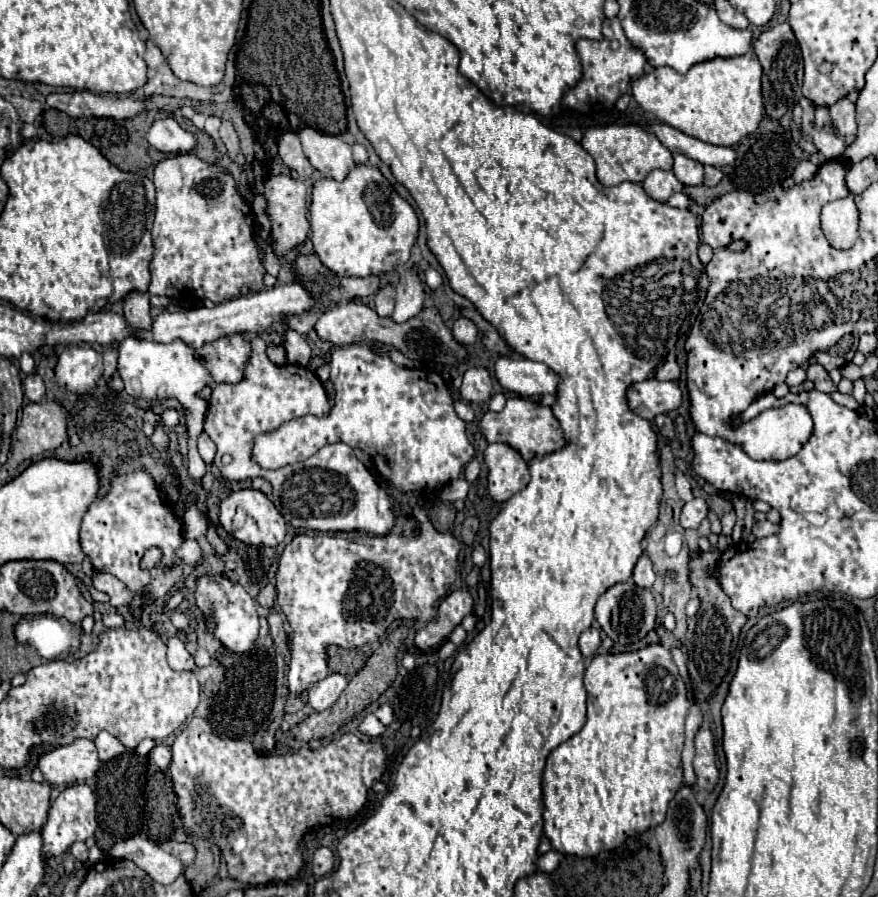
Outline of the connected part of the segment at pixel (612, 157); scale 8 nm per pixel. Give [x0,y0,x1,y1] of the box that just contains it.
[580,124,672,186]

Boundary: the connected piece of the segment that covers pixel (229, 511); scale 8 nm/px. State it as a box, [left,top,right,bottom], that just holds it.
[218,488,286,546]

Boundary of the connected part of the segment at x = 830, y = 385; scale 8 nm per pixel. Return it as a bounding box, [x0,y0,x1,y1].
[808,364,836,392]

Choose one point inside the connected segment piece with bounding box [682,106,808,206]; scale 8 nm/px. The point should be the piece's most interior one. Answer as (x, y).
(765, 159)

